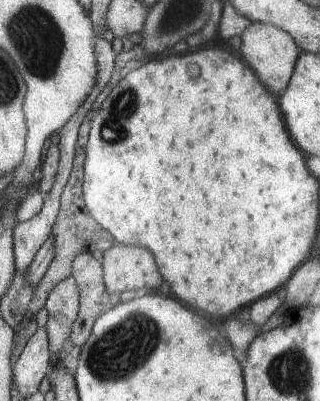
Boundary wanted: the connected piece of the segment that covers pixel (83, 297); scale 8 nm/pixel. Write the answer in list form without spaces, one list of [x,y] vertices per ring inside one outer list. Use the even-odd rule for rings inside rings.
[[[90,252],[76,254],[69,274],[78,286],[78,314],[70,328],[70,342],[81,347],[88,336],[92,324],[103,312],[119,303],[118,295],[106,292],[103,285],[103,268]]]

